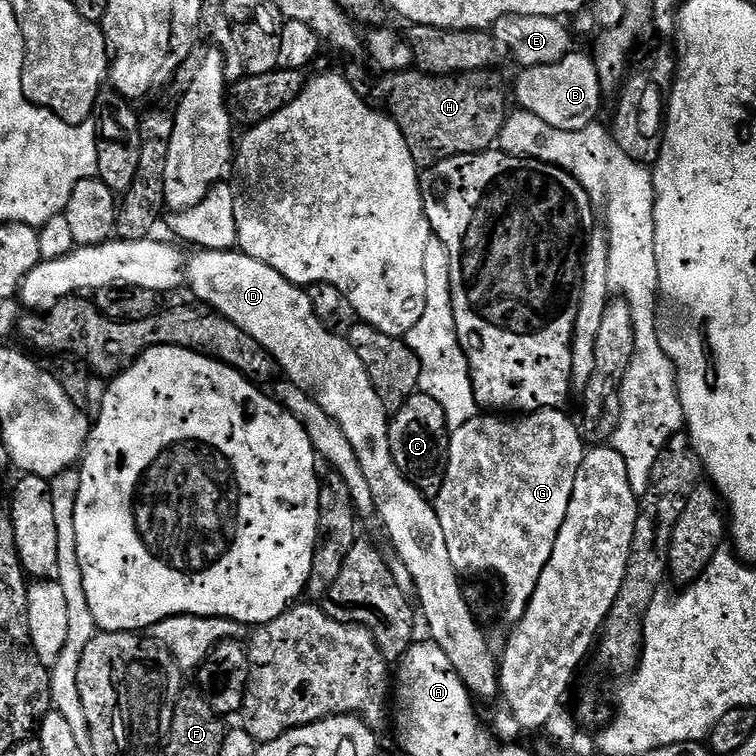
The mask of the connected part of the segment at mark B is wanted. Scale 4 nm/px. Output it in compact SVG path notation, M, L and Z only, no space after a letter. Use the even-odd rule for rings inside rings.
M571 50L552 65L538 65L525 68L520 72L514 88L514 100L523 111L534 114L546 122L546 126L554 126L554 130L570 130L577 132L586 126L597 123L600 112L600 79L596 63L587 51Z

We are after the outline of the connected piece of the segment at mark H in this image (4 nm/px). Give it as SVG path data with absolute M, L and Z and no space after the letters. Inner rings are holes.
M409 70L383 77L379 103L398 130L402 130L417 169L429 168L452 156L487 152L499 141L502 126L510 115L510 92L504 89L504 80L498 73L478 70L458 72L455 76L431 76L428 72Z

